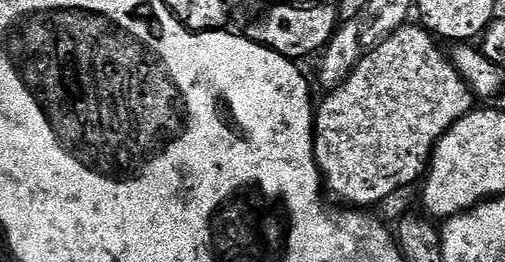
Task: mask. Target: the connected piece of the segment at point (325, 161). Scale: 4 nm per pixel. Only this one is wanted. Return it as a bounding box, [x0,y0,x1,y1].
[313,26,474,207]

